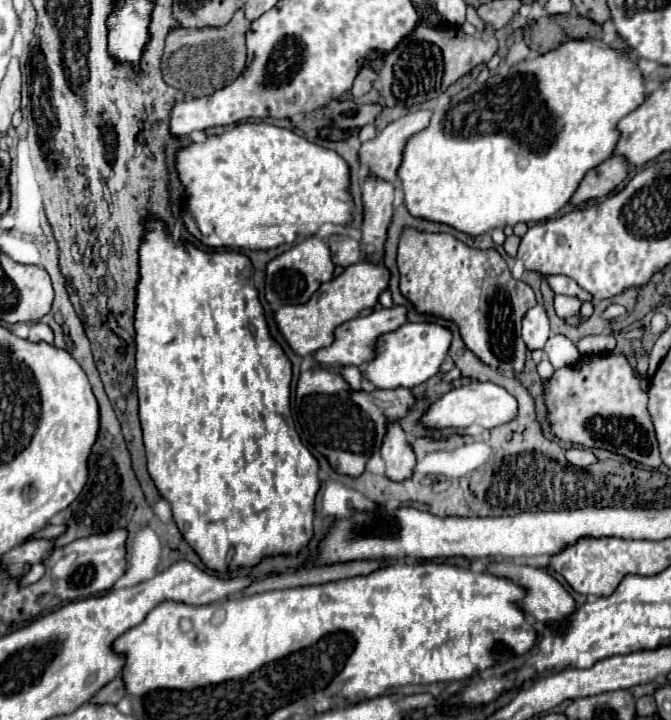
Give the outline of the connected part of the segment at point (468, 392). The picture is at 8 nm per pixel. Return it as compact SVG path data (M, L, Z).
M472 382L466 386L452 388L436 402L432 402L420 418L424 428L468 428L478 424L482 428L496 428L510 422L516 416L516 398L510 396L502 386L492 382Z

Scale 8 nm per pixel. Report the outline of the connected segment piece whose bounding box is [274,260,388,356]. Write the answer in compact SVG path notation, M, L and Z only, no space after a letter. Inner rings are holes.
M362 260L360 264L348 266L340 276L330 280L328 284L322 284L314 292L312 300L308 300L308 304L282 306L280 310L276 310L274 320L288 346L298 356L308 356L324 348L324 344L332 344L332 328L336 328L336 324L342 324L344 320L356 318L360 310L372 308L378 302L378 294L386 288L388 288L388 270L380 264Z

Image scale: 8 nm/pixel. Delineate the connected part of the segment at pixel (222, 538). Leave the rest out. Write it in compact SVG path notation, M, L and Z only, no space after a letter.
M146 222L146 238L140 246L140 284L136 294L136 386L140 398L140 422L144 430L144 446L148 458L148 472L164 500L172 506L174 522L182 532L184 540L194 548L200 560L214 572L228 574L242 568L252 568L260 564L266 556L298 556L300 550L314 536L314 500L320 488L318 462L300 442L294 430L294 420L290 414L290 380L292 368L290 360L284 356L282 348L272 340L262 304L258 300L258 290L252 286L252 264L248 256L238 252L206 252L192 244L176 244L166 234L162 222Z

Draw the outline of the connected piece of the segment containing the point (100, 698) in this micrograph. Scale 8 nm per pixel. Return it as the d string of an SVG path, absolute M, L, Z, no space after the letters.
M116 676L112 682L108 682L108 684L92 698L92 702L96 702L96 704L118 704L124 696L126 696L124 678L122 678L122 676Z

